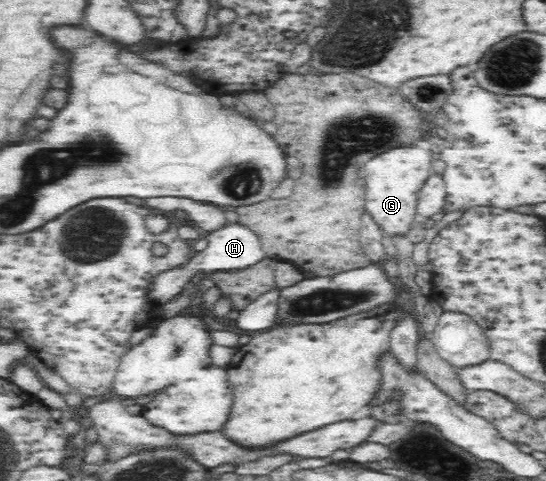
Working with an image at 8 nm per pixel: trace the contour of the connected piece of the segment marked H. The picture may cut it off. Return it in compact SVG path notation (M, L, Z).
M230 221L225 228L208 233L204 237L207 237L208 244L201 244L194 250L194 254L190 254L190 258L187 258L188 262L184 262L180 266L189 276L194 276L194 274L206 276L213 272L244 270L266 258L266 254L260 247L258 237L252 232L248 232L244 226L234 224L233 221Z

